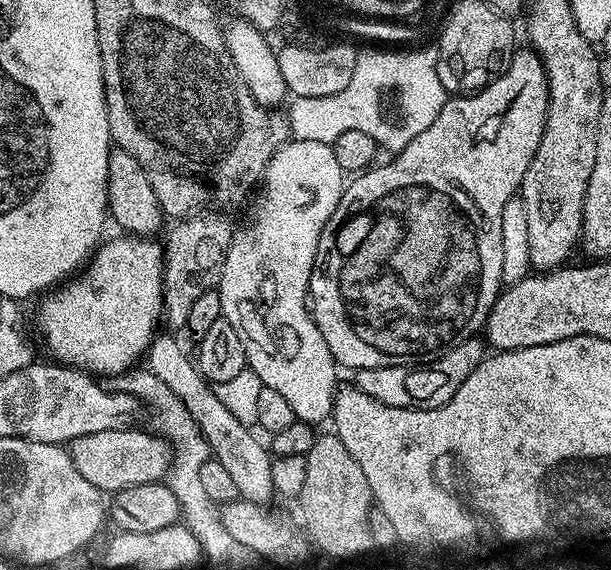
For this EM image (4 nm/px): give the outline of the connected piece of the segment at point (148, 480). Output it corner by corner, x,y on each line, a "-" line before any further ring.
130,426
112,428
111,430
99,430
99,434
83,434
81,438
70,440
67,451
75,470
91,482
103,494
112,494
123,490
127,486
139,486
140,484
156,484
164,477
170,466
170,447
158,436
152,436
149,432
140,432

